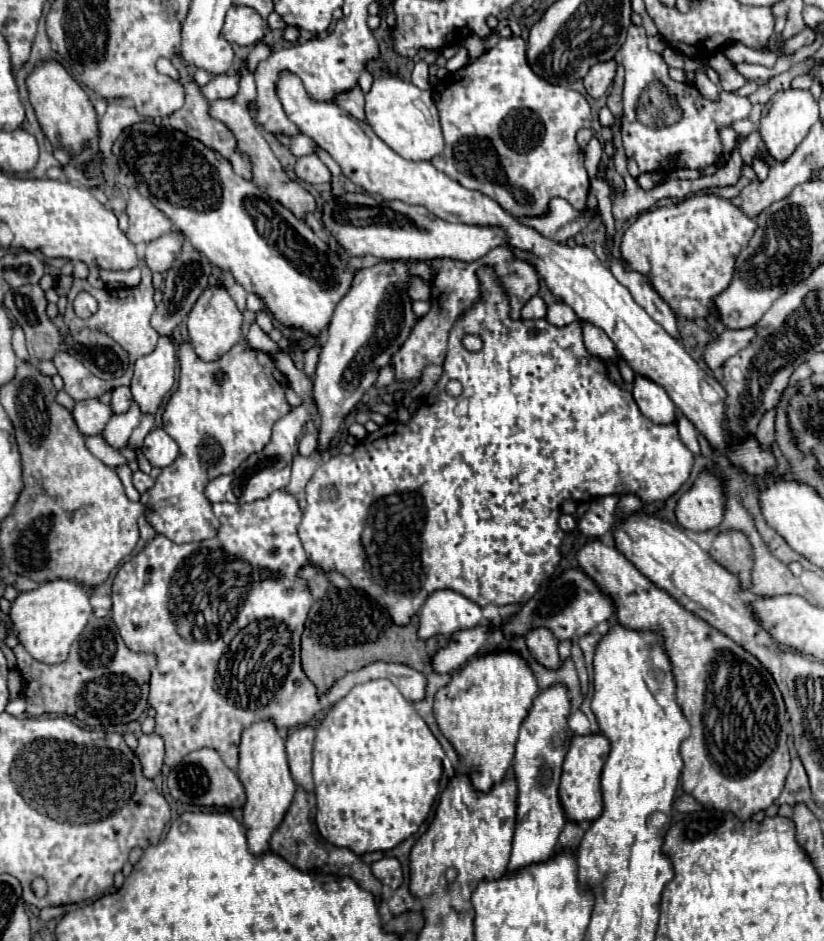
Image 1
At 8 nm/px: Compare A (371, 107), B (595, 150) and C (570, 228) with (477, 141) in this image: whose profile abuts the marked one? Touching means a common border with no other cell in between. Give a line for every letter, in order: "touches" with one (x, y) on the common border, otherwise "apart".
A: touches (439, 123)
B: touches (584, 165)
C: touches (548, 207)

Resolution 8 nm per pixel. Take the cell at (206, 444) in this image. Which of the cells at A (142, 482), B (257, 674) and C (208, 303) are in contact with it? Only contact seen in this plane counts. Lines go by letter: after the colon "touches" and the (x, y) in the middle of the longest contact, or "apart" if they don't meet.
A: touches (149, 488)
B: touches (195, 541)
C: touches (213, 360)

